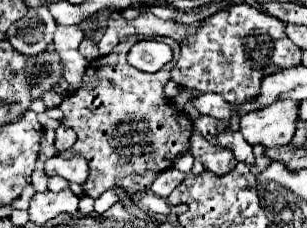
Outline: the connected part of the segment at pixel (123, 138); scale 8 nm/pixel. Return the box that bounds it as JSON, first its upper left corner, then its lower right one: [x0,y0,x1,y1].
[61,36,193,200]

